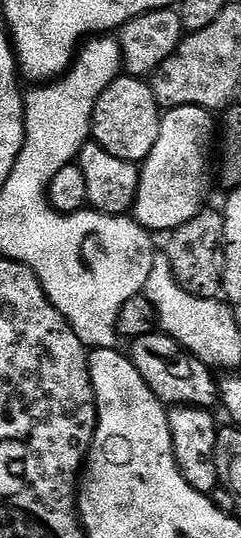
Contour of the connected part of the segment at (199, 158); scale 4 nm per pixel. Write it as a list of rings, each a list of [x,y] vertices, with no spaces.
[[[179,106],[160,119],[158,144],[143,163],[134,207],[135,221],[145,230],[171,232],[200,213],[204,202],[204,177],[208,174],[208,149],[214,146],[214,122],[209,111]]]

